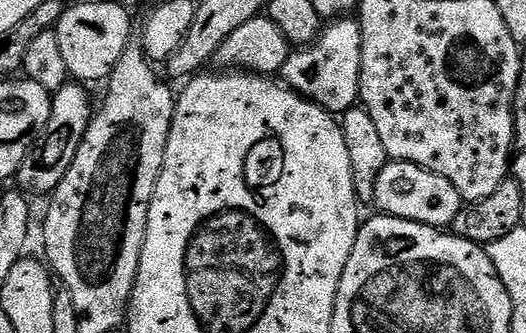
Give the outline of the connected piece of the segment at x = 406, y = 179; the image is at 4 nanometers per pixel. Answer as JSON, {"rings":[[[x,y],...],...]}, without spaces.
{"rings":[[[388,160],[385,171],[377,175],[377,191],[373,205],[374,208],[379,208],[376,210],[380,214],[443,229],[454,226],[464,204],[463,196],[457,191],[457,187],[453,187],[453,183],[449,183],[449,179],[408,161]]]}

